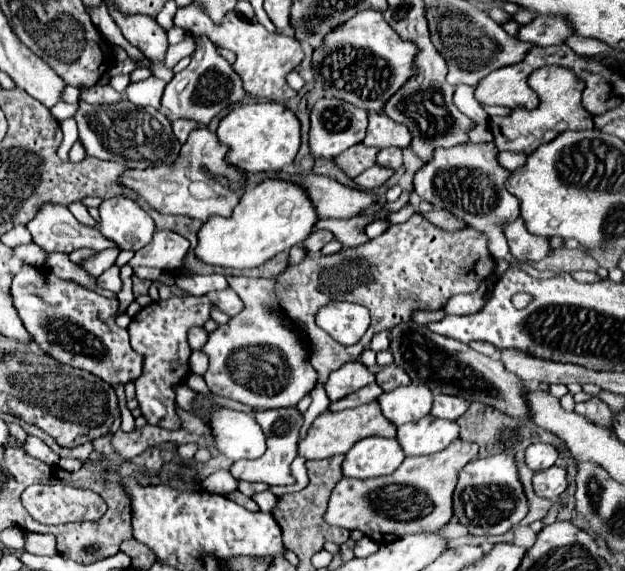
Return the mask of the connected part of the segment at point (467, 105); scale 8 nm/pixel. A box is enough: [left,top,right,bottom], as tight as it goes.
[455,84,487,124]

